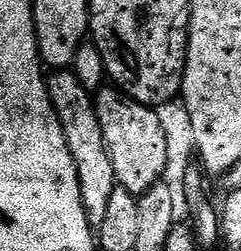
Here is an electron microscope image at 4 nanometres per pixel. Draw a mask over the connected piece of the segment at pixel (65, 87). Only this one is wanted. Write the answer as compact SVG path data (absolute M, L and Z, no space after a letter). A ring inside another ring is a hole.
M67 68L56 70L47 78L47 91L65 132L65 144L69 144L73 164L77 164L77 180L81 184L81 204L85 208L85 220L89 220L92 228L97 228L105 220L105 212L117 183L113 160L109 160L109 152L105 148L105 136L101 136L101 120L97 120L95 99L77 80L75 73Z

